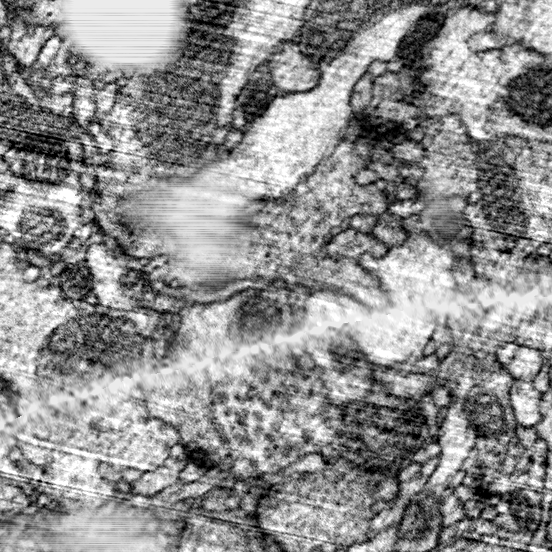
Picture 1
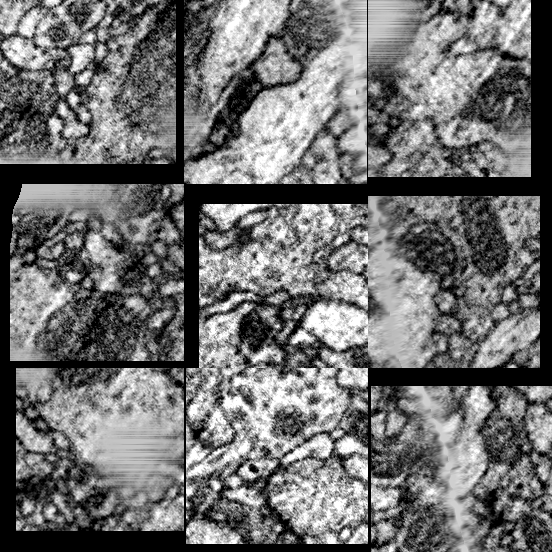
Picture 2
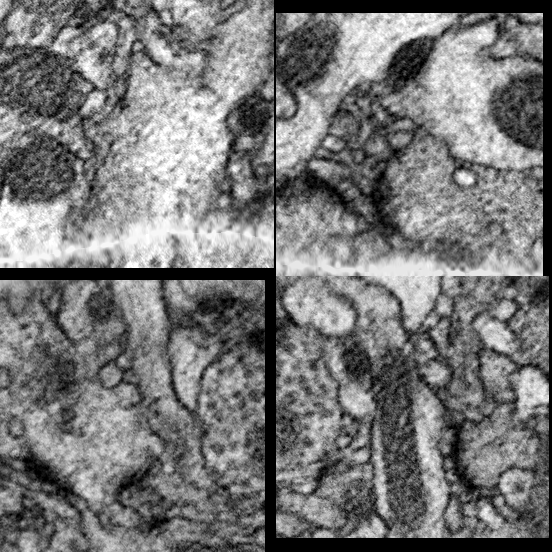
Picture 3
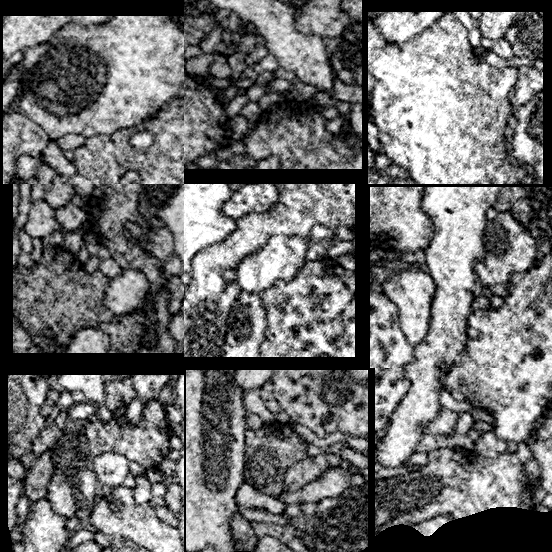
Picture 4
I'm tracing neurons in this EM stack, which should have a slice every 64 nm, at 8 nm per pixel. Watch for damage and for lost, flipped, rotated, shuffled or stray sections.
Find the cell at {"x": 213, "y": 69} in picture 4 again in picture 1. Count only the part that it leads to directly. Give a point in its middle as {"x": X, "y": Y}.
{"x": 411, "y": 153}

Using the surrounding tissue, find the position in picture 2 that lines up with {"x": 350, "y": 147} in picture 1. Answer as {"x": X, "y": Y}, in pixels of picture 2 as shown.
{"x": 338, "y": 138}

